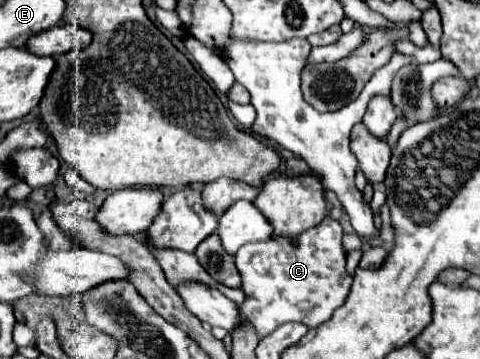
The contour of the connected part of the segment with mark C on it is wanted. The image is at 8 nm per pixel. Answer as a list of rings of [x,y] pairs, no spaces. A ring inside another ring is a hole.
[[[325,217],[317,227],[299,235],[295,243],[285,237],[275,237],[247,243],[237,251],[235,265],[241,273],[241,289],[245,293],[241,313],[253,323],[259,337],[267,337],[289,321],[317,327],[347,299],[353,277],[345,269],[347,253],[341,235],[341,225],[335,219]]]

